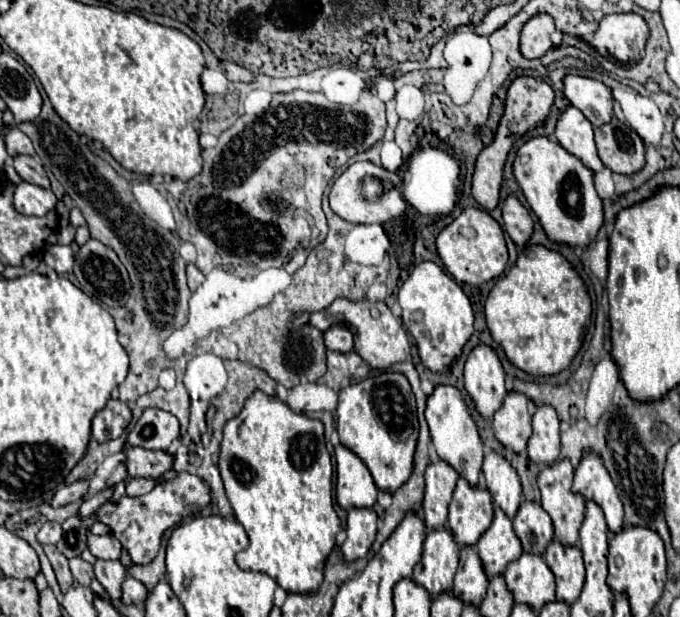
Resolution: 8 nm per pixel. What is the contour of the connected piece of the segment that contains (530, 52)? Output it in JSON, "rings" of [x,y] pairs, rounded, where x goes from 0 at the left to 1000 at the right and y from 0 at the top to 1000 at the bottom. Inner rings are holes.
{"rings":[[[803,19],[785,23],[768,45],[765,78],[776,94],[794,94],[803,81],[812,78],[812,52],[815,52],[815,29]]]}

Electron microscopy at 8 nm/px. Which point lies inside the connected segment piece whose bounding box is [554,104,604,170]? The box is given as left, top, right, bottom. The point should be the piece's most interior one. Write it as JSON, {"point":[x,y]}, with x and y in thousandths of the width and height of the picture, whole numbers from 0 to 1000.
{"point":[843,212]}

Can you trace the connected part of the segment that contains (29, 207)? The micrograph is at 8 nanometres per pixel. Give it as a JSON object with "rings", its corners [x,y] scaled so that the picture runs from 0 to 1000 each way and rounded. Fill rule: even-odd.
{"rings":[[[29,295],[21,308],[21,337],[29,347],[44,350],[68,350],[82,334],[82,318],[76,308],[65,308],[59,301]]]}

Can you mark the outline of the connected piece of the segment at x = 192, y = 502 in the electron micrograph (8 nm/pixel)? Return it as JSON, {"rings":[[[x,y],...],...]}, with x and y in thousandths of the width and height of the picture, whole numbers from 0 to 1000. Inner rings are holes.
{"rings":[[[265,765],[259,775],[232,784],[224,797],[209,801],[203,807],[179,804],[174,814],[165,814],[165,810],[153,814],[141,827],[138,840],[153,846],[156,853],[162,853],[165,865],[179,878],[179,888],[188,891],[197,914],[215,917],[229,904],[241,862],[247,856],[259,853],[262,846],[268,846],[268,840],[297,830],[309,817],[309,810],[312,810],[309,791],[300,784],[300,778],[294,778],[291,771],[282,771],[276,765]],[[200,810],[206,820],[200,820]]]}

